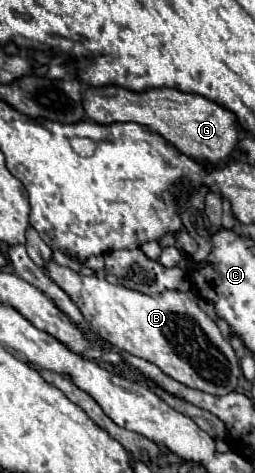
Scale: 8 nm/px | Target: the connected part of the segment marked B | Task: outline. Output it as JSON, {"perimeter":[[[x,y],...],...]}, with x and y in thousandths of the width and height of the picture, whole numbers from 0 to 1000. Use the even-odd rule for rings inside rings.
{"perimeter":[[[208,548],[176,556],[176,569],[396,717],[608,767],[639,789],[733,818],[835,835],[890,835],[929,822],[937,767],[922,742],[875,712],[859,687],[773,645],[765,624],[725,615],[655,615],[624,628],[561,624],[475,603],[435,603],[388,586],[325,586],[271,564],[224,560]]]}

